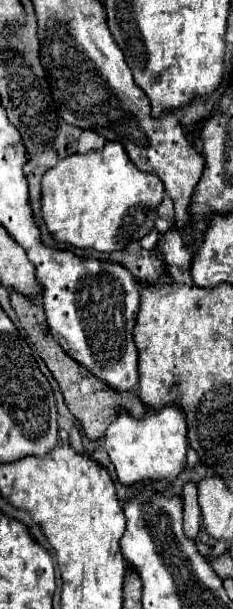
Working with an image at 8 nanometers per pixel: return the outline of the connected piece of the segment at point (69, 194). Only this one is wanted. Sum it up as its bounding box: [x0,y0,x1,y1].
[41,141,165,253]

